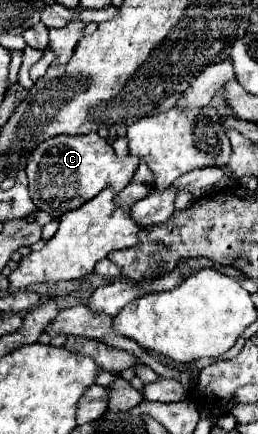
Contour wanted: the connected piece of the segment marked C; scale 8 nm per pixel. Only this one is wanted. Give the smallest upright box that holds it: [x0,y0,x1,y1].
[26,133,140,217]

